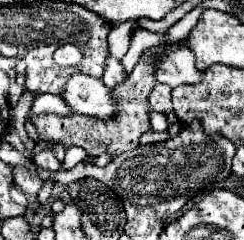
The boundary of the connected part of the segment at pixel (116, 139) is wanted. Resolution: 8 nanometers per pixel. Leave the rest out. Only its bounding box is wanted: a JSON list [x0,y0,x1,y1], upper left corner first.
[30,59,156,157]

